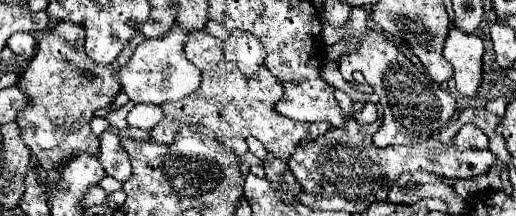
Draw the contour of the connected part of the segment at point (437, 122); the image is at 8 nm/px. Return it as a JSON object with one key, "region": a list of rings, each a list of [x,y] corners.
{"region":[[[367,32],[359,42],[359,50],[341,58],[339,72],[349,84],[353,82],[353,72],[361,72],[365,84],[369,84],[379,96],[379,104],[383,106],[383,128],[373,136],[373,144],[377,148],[425,142],[429,136],[437,136],[441,128],[453,120],[455,98],[433,82],[425,70],[417,68],[401,44],[387,40],[383,34]]]}

